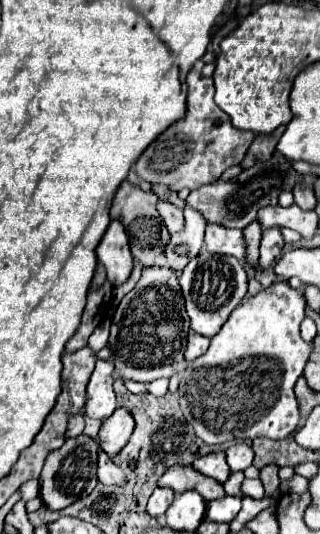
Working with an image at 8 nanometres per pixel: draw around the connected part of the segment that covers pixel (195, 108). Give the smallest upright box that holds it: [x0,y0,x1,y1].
[134,66,254,192]

